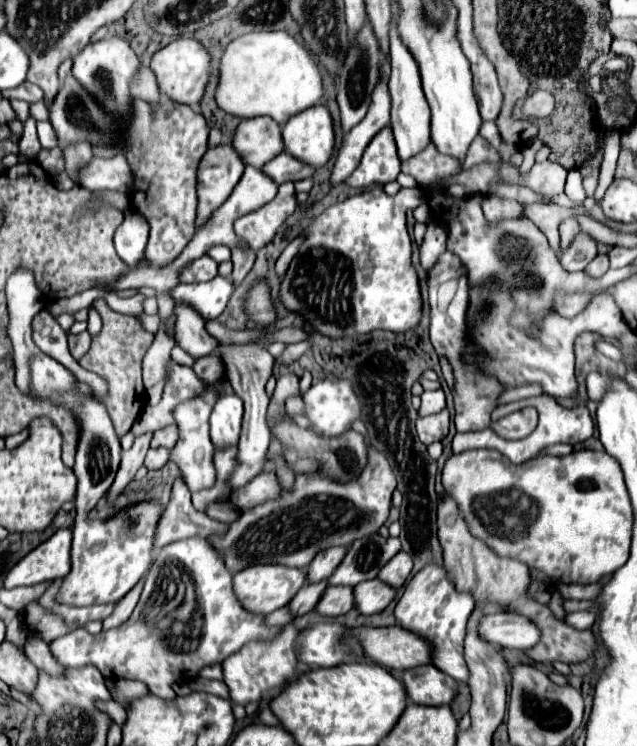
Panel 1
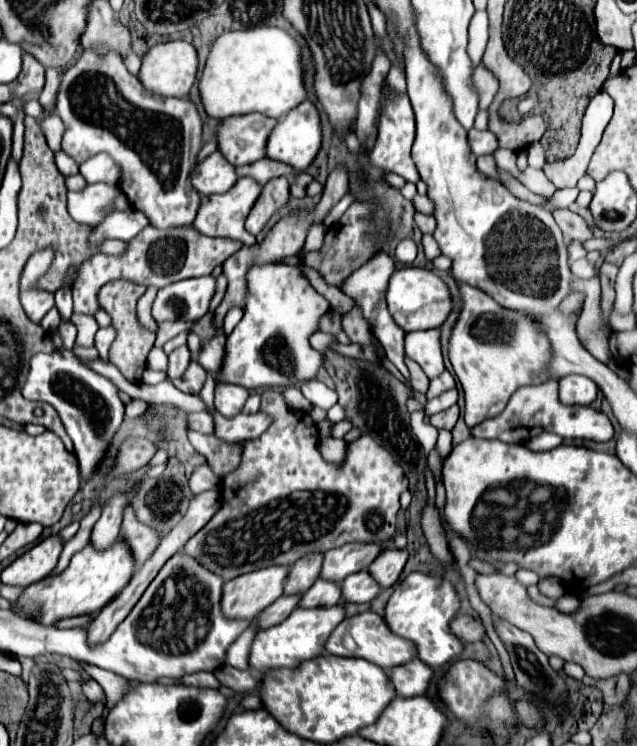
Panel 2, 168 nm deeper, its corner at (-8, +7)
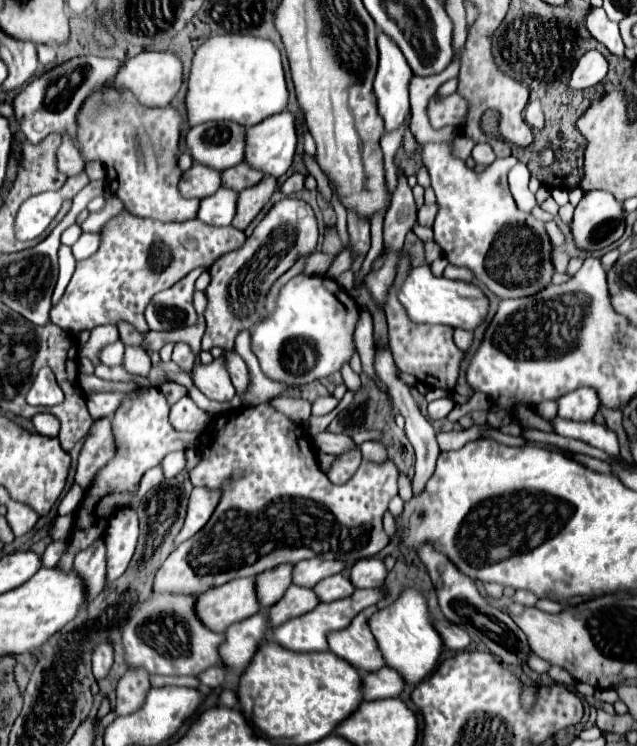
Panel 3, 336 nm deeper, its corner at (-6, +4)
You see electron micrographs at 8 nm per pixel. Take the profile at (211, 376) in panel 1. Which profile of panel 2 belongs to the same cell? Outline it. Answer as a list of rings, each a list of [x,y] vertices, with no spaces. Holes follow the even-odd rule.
[[[192,361],[190,367],[186,369],[186,373],[182,375],[182,379],[176,379],[174,385],[176,385],[180,391],[184,391],[184,393],[198,395],[200,389],[204,387],[206,375],[208,375],[208,371],[206,371],[198,361]]]

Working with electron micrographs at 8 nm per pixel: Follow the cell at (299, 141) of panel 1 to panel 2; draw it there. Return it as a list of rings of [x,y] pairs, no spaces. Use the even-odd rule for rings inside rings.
[[[304,101],[302,105],[298,105],[296,109],[292,109],[286,119],[282,117],[278,121],[278,125],[274,127],[274,131],[270,133],[268,145],[266,145],[266,153],[270,159],[278,159],[282,163],[292,165],[296,171],[306,171],[318,151],[322,147],[322,123],[320,123],[320,111],[316,109],[316,105],[312,101]]]

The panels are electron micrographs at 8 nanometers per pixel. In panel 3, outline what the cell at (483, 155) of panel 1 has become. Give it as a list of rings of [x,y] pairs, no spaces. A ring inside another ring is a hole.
[[[458,134],[458,136],[452,140],[452,152],[454,152],[454,156],[460,158],[460,160],[466,160],[466,158],[470,156],[472,148],[474,148],[474,142],[472,142],[470,138],[462,136],[462,134]]]

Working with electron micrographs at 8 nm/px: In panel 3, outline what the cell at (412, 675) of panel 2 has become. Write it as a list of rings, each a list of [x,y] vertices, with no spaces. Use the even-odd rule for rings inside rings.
[[[388,666],[376,672],[362,674],[362,694],[364,700],[380,700],[380,698],[394,698],[400,696],[404,690],[404,680]]]

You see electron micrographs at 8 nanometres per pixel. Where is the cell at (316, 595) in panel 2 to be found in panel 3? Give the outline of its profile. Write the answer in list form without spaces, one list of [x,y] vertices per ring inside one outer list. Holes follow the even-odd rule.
[[[290,586],[284,592],[284,598],[280,598],[280,602],[276,602],[276,606],[270,606],[268,612],[268,624],[270,630],[274,630],[274,626],[280,626],[280,622],[288,622],[290,618],[298,618],[306,612],[310,612],[314,606],[318,604],[316,594],[310,588],[302,588],[302,586]]]

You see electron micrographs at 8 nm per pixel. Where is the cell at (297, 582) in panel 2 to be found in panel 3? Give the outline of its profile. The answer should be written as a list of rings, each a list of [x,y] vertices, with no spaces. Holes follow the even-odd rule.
[[[292,564],[274,566],[272,570],[264,570],[264,574],[256,574],[256,594],[260,594],[262,610],[268,610],[272,604],[276,604],[290,584]]]

